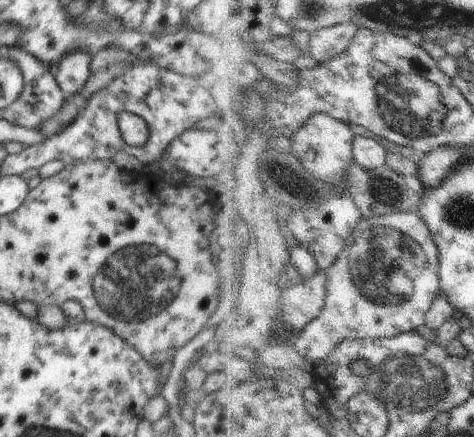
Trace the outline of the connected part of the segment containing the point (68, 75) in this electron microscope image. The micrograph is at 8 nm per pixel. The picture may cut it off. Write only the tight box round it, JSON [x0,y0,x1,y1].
[50,48,92,96]

